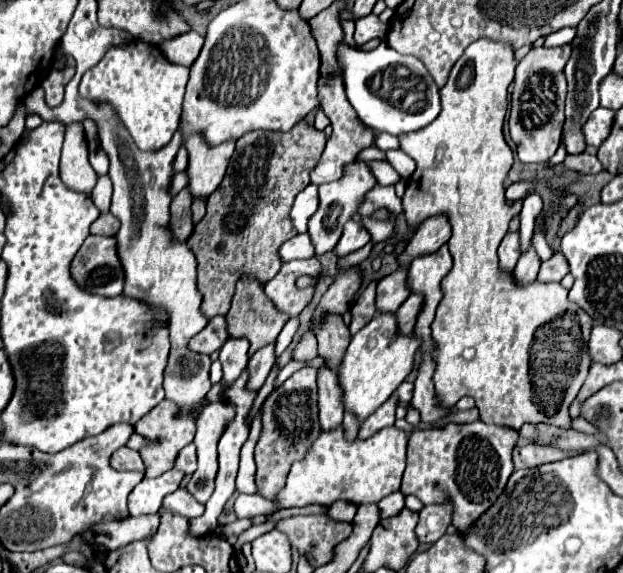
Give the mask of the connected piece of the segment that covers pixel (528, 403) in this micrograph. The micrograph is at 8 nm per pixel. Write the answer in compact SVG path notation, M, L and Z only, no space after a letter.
M478 38L476 42L472 42L464 54L460 56L460 60L454 64L450 78L446 82L446 86L440 90L440 98L442 98L442 112L440 116L428 124L428 128L422 128L420 132L410 132L408 136L398 136L402 150L416 160L416 172L410 176L410 182L406 186L406 194L402 200L404 206L404 214L408 224L422 224L428 216L436 216L436 214L448 214L450 216L450 224L452 224L452 238L450 238L450 250L452 250L452 258L454 258L454 268L452 272L444 278L442 290L444 290L444 298L436 310L434 322L432 322L432 340L434 340L434 350L432 350L432 360L436 362L434 368L434 386L436 386L436 394L440 396L440 400L444 402L444 406L454 406L462 396L472 396L476 400L476 408L480 410L480 420L486 424L498 424L498 426L506 426L512 430L520 430L524 424L550 424L562 430L570 430L572 426L572 418L570 418L570 406L574 402L574 398L578 396L592 358L588 354L588 340L590 340L590 330L594 326L592 318L576 304L576 302L568 302L568 290L562 284L544 284L544 282L530 282L530 284L516 284L512 272L502 272L498 266L498 254L496 248L502 242L504 234L508 232L508 222L512 220L512 216L520 210L518 206L510 208L506 206L506 198L504 198L504 180L512 168L512 150L504 140L502 134L502 124L504 124L504 116L506 116L506 94L508 94L508 86L514 80L514 68L516 68L516 56L512 46L508 46L506 42L496 42L496 40L488 40L488 38Z

